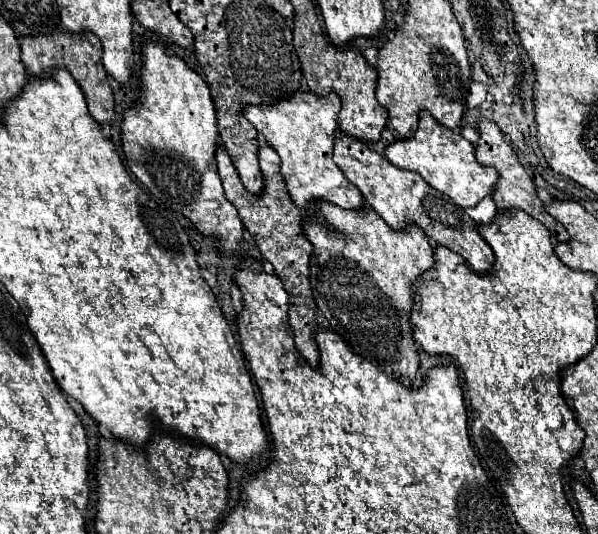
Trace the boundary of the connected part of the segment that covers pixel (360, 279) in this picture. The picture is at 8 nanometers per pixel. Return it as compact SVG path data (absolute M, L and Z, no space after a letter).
M320 203L320 211L336 229L334 233L310 217L304 219L304 233L314 245L310 281L322 315L320 319L324 319L328 329L338 333L358 357L368 355L370 361L394 379L416 381L420 355L412 337L410 311L416 293L414 283L436 261L434 247L416 225L406 231L394 231L372 209L358 213L344 211L332 203Z

